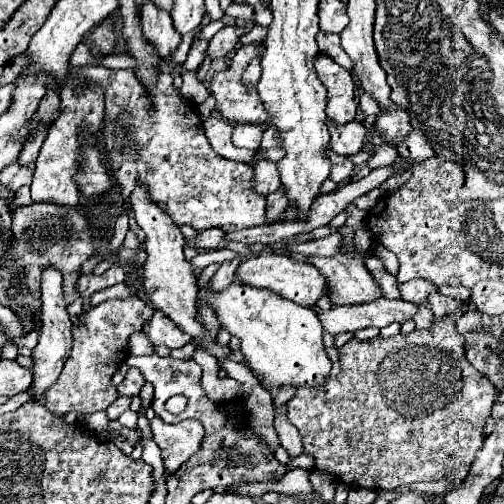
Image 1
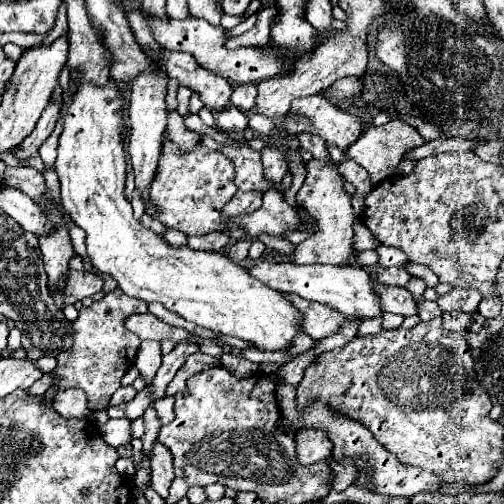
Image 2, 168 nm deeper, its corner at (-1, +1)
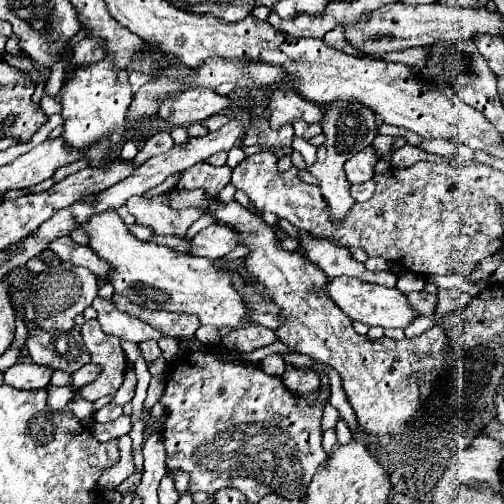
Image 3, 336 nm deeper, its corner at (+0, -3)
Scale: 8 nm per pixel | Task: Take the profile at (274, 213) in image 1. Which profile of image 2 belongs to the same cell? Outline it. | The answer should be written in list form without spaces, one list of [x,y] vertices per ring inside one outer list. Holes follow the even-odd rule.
[[[267,146],[261,152],[261,162],[263,162],[263,170],[265,170],[265,180],[271,184],[281,184],[283,176],[289,172],[287,154],[275,146]]]

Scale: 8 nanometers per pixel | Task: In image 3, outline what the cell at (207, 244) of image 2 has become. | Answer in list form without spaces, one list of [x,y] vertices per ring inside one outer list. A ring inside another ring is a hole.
[[[156,236],[156,238],[150,238],[150,242],[168,246],[168,248],[178,250],[178,252],[190,252],[190,242],[184,238],[178,238],[178,236]]]

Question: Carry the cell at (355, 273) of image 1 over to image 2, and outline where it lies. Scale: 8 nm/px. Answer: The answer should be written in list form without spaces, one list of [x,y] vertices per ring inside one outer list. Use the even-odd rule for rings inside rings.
[[[323,160],[307,162],[307,178],[297,192],[297,202],[317,220],[319,228],[317,234],[309,240],[301,242],[295,248],[295,264],[333,264],[333,266],[347,266],[353,256],[353,208],[351,198],[343,190],[343,176],[337,172],[337,166],[325,164]]]

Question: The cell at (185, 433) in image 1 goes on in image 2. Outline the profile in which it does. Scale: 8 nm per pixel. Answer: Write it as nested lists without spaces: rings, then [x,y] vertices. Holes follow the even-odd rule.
[[[157,440],[155,448],[151,450],[149,460],[151,460],[151,488],[161,498],[165,498],[167,490],[171,486],[171,480],[173,480],[173,456],[171,456],[171,450]]]

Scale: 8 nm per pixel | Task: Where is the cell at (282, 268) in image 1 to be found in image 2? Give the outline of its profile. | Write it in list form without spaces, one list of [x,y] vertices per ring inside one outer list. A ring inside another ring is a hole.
[[[257,262],[251,270],[251,276],[265,282],[269,288],[289,294],[299,294],[307,300],[315,300],[319,304],[327,304],[331,308],[337,308],[343,314],[353,314],[359,318],[375,318],[381,314],[379,298],[375,296],[371,288],[369,274],[361,266],[325,266],[325,264],[309,264],[309,266],[297,266],[297,264],[275,264],[275,262]]]

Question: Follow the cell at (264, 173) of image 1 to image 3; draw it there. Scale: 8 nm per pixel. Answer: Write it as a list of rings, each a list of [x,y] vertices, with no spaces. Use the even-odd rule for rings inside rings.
[[[214,222],[208,228],[204,228],[200,234],[196,234],[190,240],[190,244],[192,244],[192,248],[188,254],[202,256],[202,258],[208,258],[210,262],[214,262],[236,248],[238,234],[234,228]]]

